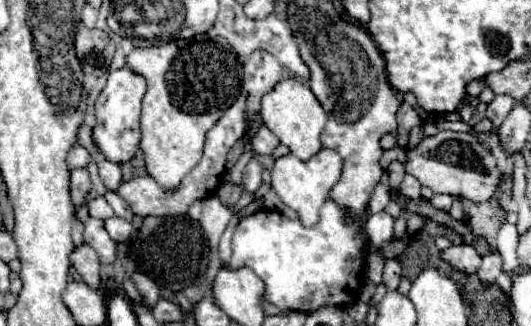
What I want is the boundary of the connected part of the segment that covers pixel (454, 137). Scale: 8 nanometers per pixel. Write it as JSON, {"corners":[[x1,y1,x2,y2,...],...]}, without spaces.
{"corners":[[443,130,435,136,423,138,415,150,407,150,405,170,407,174,415,176,423,186,429,186,433,192,451,194,455,198,467,198,471,202,491,200,501,180,495,156,471,132]]}

